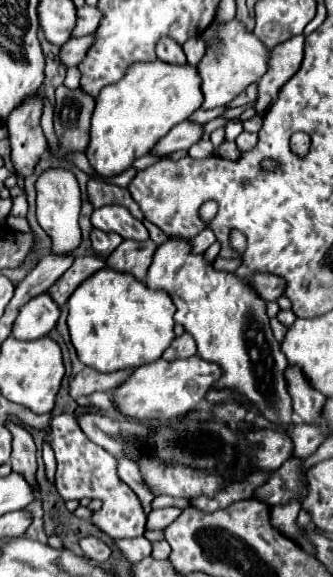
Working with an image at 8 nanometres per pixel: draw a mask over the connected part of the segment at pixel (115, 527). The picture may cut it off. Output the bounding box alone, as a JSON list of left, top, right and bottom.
[47,413,147,539]

